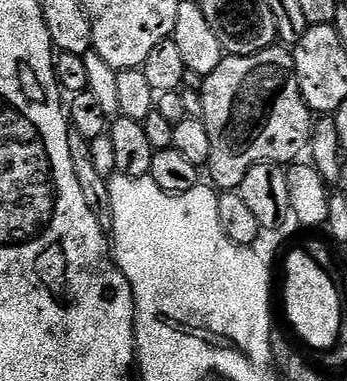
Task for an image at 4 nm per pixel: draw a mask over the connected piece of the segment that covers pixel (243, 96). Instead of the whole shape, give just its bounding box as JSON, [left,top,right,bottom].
[200,46,315,189]

